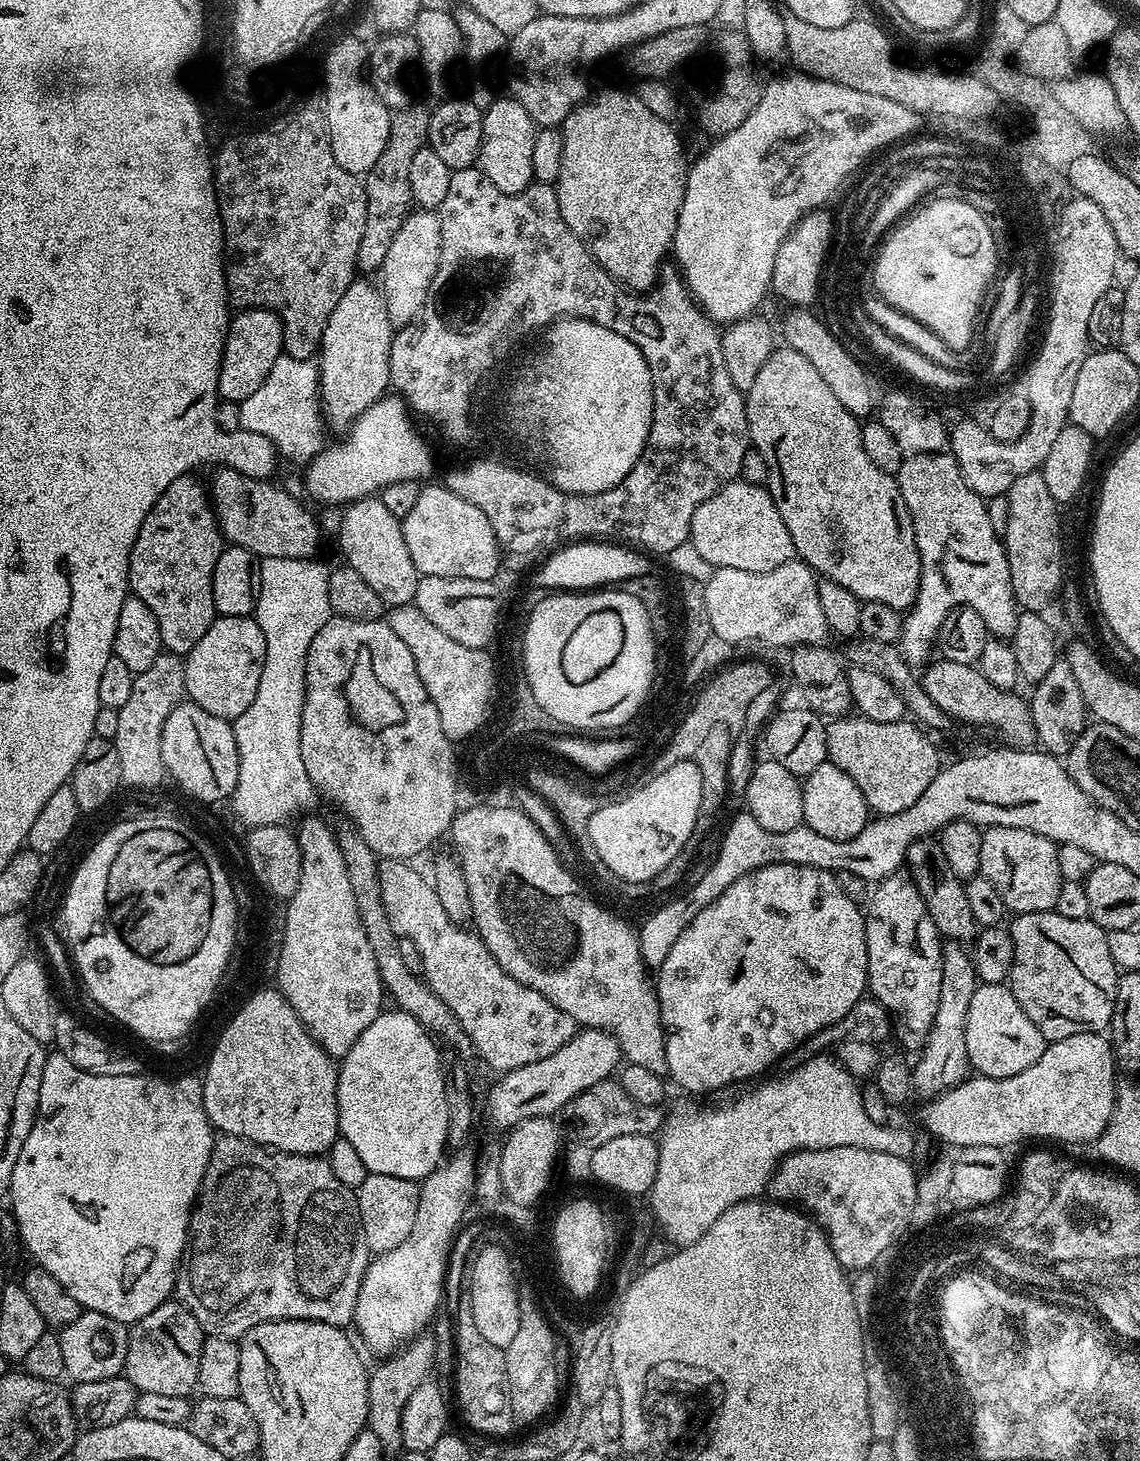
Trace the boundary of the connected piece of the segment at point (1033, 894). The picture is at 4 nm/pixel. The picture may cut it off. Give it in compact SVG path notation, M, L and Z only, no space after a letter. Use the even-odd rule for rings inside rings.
M985 827L979 875L993 883L1009 913L1053 911L1058 902L1061 882L1058 845L1050 838L1030 830Z

